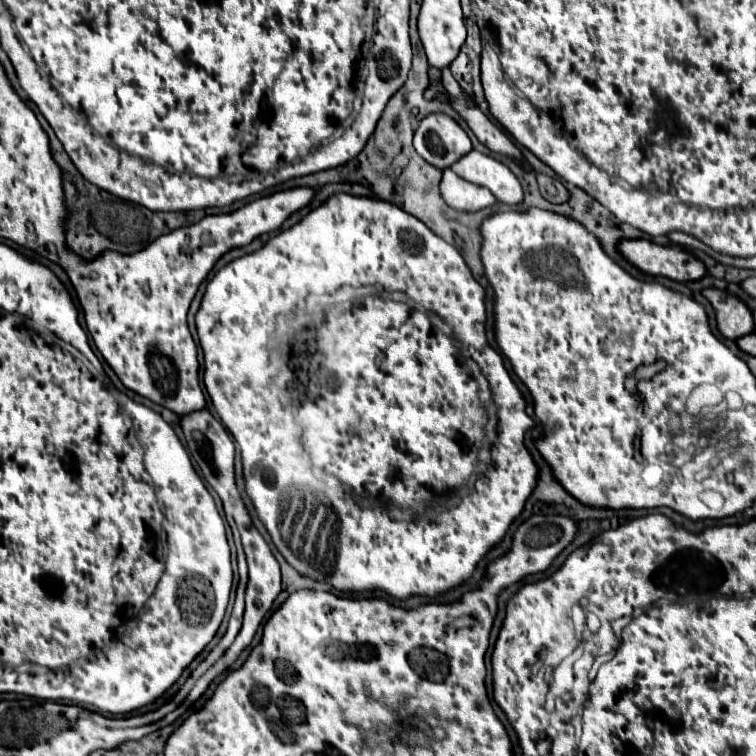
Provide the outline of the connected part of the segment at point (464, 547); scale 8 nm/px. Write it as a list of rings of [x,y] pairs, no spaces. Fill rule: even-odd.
[[[330,196],[290,230],[276,234],[260,250],[232,260],[208,282],[196,314],[198,338],[206,362],[204,384],[220,422],[240,446],[246,490],[260,520],[280,554],[302,576],[326,580],[340,592],[384,590],[396,598],[416,594],[438,596],[470,578],[478,560],[502,540],[534,490],[538,470],[522,442],[524,432],[534,422],[524,412],[526,402],[506,372],[500,354],[488,346],[484,322],[484,290],[472,278],[458,250],[396,204],[364,196]],[[394,290],[406,292],[424,310],[434,310],[452,326],[454,336],[451,334],[450,339],[435,329],[434,336],[426,316],[412,316],[406,304],[384,304],[386,300],[378,296],[372,296],[370,318],[358,326],[362,304],[351,311],[352,306],[367,292],[369,295]],[[456,340],[462,345],[461,356],[474,360],[482,368],[492,388],[492,400],[498,408],[496,440],[492,446],[494,464],[472,488],[459,492],[458,506],[440,514],[429,513],[424,521],[396,520],[386,510],[390,502],[402,508],[422,506],[426,496],[430,500],[432,494],[442,494],[442,490],[458,490],[476,472],[478,446],[484,436],[482,426],[488,422],[488,412],[478,398],[478,384],[472,372],[458,362]],[[286,346],[285,351],[288,347],[290,350],[284,360],[285,355],[278,353]],[[376,496],[384,500],[380,502]],[[308,506],[316,508],[314,516]],[[316,540],[322,546],[330,546],[330,550],[318,550],[316,554]]]

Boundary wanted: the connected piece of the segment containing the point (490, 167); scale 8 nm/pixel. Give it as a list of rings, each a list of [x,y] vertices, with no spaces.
[[[470,150],[466,156],[462,156],[458,162],[454,162],[454,166],[450,166],[450,170],[454,170],[458,176],[470,180],[472,184],[488,188],[496,196],[496,200],[500,200],[508,206],[516,206],[524,198],[522,186],[520,186],[518,178],[512,174],[512,170],[508,166],[504,166],[502,162],[494,160],[492,156],[482,154],[478,150]]]

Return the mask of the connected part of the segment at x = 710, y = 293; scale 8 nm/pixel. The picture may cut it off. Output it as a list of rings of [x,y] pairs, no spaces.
[[[706,288],[704,296],[710,300],[710,304],[716,310],[718,330],[726,338],[740,338],[754,330],[754,318],[752,310],[734,294],[728,294],[718,288]]]

